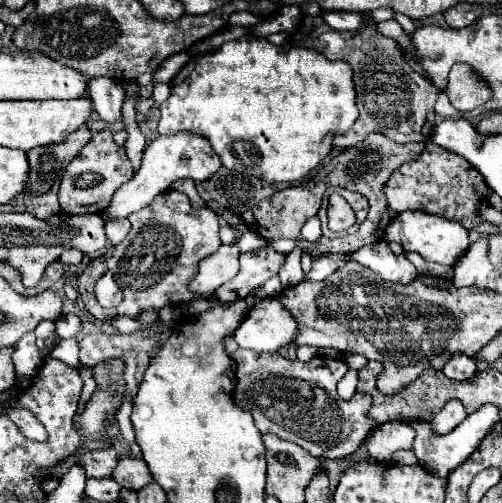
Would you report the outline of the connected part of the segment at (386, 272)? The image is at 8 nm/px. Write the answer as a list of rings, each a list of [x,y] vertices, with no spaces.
[[[385,240],[373,242],[369,246],[363,246],[347,256],[347,260],[355,260],[363,264],[365,268],[373,270],[387,282],[399,282],[399,284],[411,284],[417,278],[415,266],[405,258],[405,254],[395,256]]]

